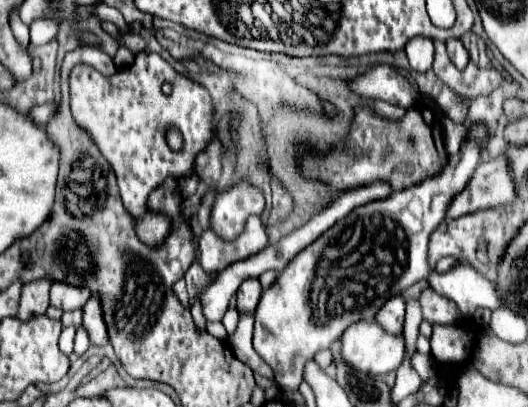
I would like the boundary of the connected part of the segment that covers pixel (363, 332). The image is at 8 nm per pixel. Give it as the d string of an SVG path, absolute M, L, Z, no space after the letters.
M354 322L342 336L342 354L360 372L388 374L404 360L406 340L388 334L378 322Z

